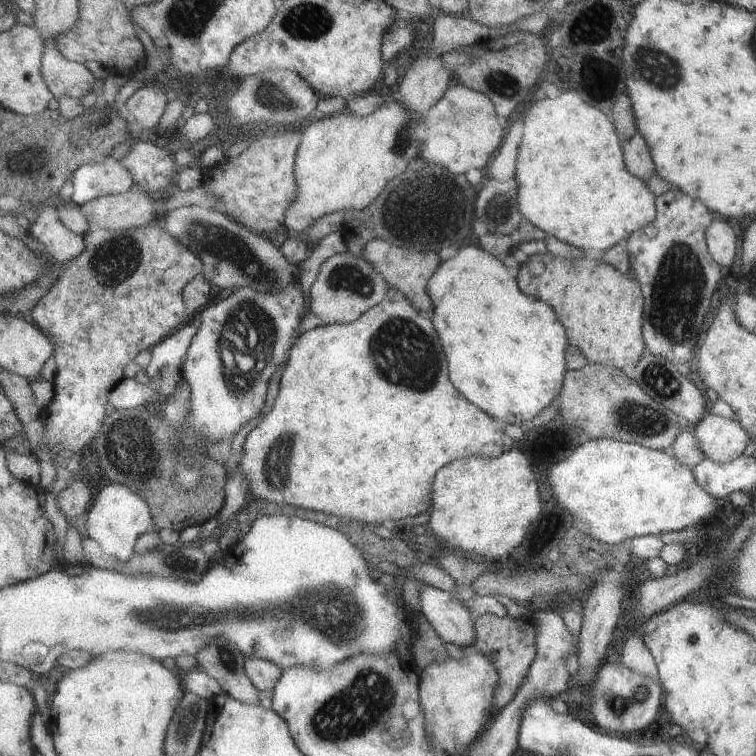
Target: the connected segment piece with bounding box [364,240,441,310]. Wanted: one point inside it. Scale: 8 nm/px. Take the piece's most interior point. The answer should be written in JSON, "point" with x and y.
{"point":[407,271]}

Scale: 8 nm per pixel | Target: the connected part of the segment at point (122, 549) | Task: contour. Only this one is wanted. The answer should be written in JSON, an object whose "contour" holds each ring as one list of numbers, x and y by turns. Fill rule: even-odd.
{"contour":[[109,484,99,491,93,502,91,510,85,517,89,537,107,554,128,563,136,554,136,544,141,536,157,530,147,500,127,484]]}

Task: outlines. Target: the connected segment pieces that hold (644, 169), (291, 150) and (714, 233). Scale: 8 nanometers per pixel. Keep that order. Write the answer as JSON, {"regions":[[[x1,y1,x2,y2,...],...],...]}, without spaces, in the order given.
{"regions":[[[637,132,623,144,624,161,628,171,638,179,645,182,655,174,654,164,648,153,644,138]],[[283,129,277,134,257,134,247,152,231,162,225,161,202,172,202,184,216,195,219,201,213,208,235,218,251,232,261,234,273,231,285,222,285,210,296,200,299,187,295,182,295,158,301,142,299,130]],[[712,220,705,229,704,241,711,258,720,268,722,270,729,268,731,262,735,260,737,240,727,223,721,222,721,220]]]}

